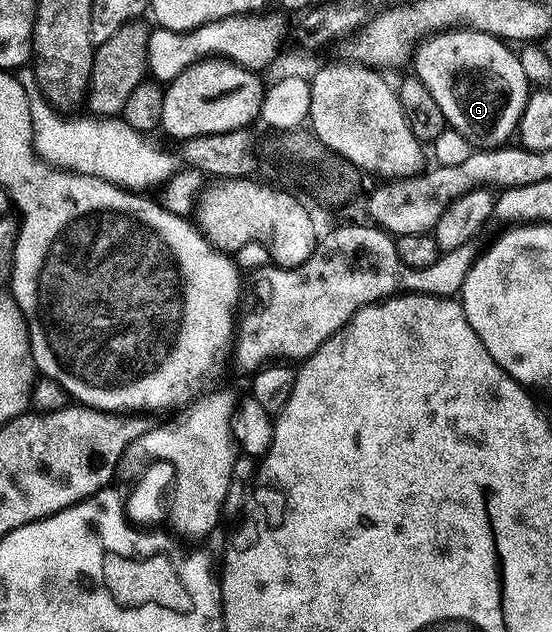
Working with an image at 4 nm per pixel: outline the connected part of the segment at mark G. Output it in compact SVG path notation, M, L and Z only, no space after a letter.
M439 30L427 38L423 45L420 43L414 49L413 72L427 87L429 94L433 94L437 106L441 106L441 114L447 119L447 127L457 130L472 146L478 146L480 149L506 145L510 141L507 139L516 135L519 119L529 95L525 70L521 70L518 55L514 51L510 52L507 49L510 47L504 41L484 32Z

